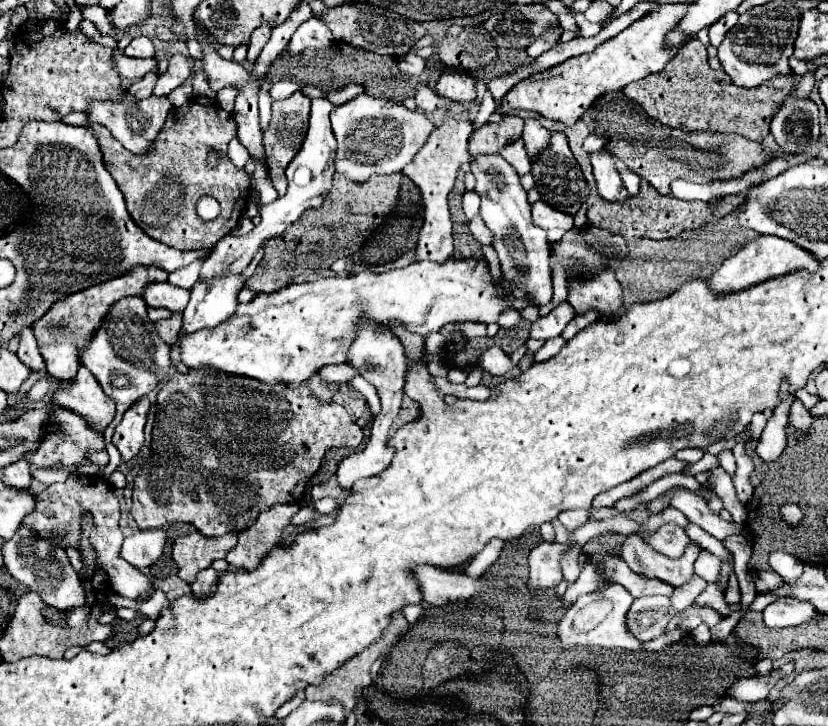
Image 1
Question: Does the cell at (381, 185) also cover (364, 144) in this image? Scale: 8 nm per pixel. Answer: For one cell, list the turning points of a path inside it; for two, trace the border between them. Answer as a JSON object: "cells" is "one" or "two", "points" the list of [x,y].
{"cells":"two","points":[[337,173],[347,176],[350,180],[353,180],[354,182],[364,182],[364,180],[368,180],[370,176],[392,175],[396,172],[403,171]]}

